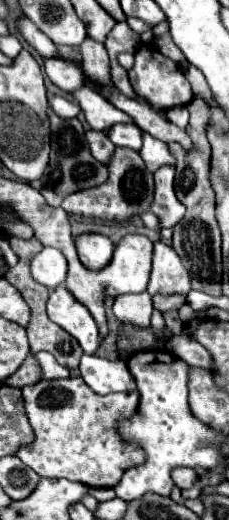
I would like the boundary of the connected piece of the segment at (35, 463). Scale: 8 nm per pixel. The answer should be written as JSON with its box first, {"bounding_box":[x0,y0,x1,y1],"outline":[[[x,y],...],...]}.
{"bounding_box":[17,377,143,487],"outline":[[[67,377],[67,379],[41,379],[33,385],[27,385],[21,389],[25,399],[25,411],[29,417],[29,423],[35,431],[35,443],[19,449],[17,457],[29,465],[35,473],[49,479],[69,479],[79,481],[87,487],[115,487],[117,481],[121,481],[121,473],[129,465],[137,465],[143,461],[143,449],[135,443],[125,443],[119,433],[115,431],[115,421],[129,417],[139,401],[139,393],[125,391],[125,393],[110,393],[99,395],[83,381],[83,377]]]}

